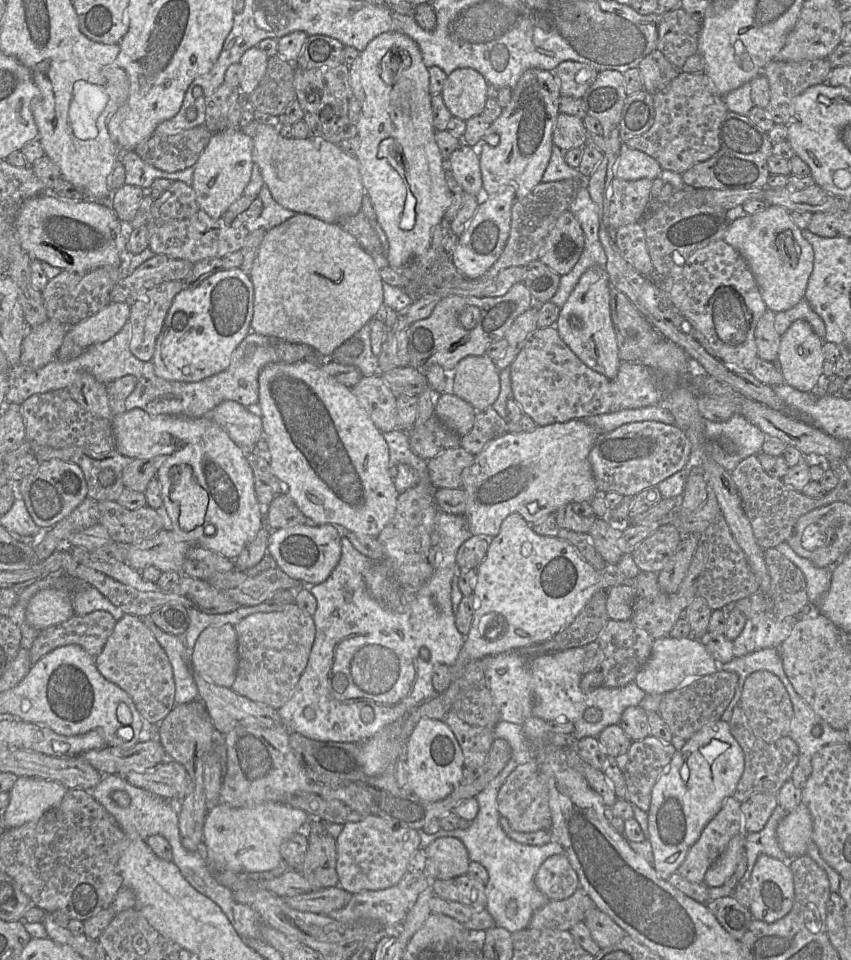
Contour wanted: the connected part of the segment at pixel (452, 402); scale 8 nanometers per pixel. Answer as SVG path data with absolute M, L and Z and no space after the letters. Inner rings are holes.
M444 392L436 397L435 415L448 429L463 437L473 427L476 410L454 393Z

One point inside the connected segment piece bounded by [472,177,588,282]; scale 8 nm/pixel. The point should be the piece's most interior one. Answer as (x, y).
(532, 217)

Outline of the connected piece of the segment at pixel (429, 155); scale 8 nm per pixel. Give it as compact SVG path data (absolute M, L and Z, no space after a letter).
M391 31L374 38L360 52L349 71L350 85L360 104L357 123L360 147L356 158L365 194L370 197L377 220L387 236L387 260L390 266L404 267L412 258L424 254L431 247L432 231L442 221L449 206L449 190L445 179L445 168L448 166L435 140L429 69L423 62L417 43L403 33Z

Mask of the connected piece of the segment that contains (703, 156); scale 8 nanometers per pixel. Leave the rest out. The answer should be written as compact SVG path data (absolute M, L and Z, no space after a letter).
M680 71L664 89L653 95L655 118L645 133L624 143L657 161L662 170L682 174L693 165L706 161L719 150L719 128L728 111L724 96L717 93L704 72Z

